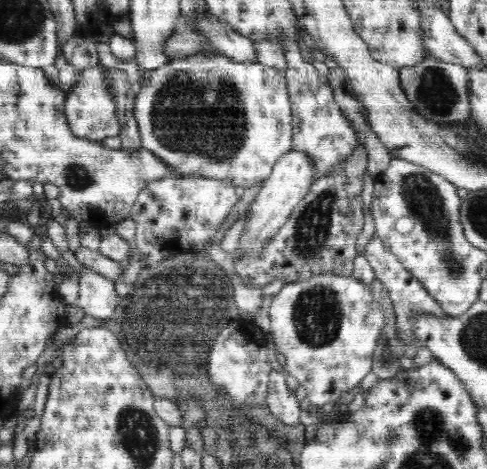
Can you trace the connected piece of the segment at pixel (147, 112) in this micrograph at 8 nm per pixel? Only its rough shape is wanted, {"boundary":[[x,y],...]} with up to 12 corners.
{"boundary":[[216,52],[141,74],[142,146],[240,192],[293,143],[285,73]]}

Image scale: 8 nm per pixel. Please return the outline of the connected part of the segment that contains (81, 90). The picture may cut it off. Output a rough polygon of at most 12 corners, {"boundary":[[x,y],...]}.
{"boundary":[[104,64],[78,72],[64,114],[74,136],[119,136]]}

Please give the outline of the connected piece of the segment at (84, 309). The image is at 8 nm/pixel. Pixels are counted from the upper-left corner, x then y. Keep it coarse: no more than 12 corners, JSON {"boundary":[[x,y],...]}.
{"boundary":[[80,270],[81,315],[108,320],[117,308],[115,282]]}

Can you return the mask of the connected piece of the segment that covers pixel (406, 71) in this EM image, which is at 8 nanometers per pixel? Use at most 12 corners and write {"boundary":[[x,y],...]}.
{"boundary":[[438,58],[399,69],[416,112],[440,125],[470,118],[466,67]]}

